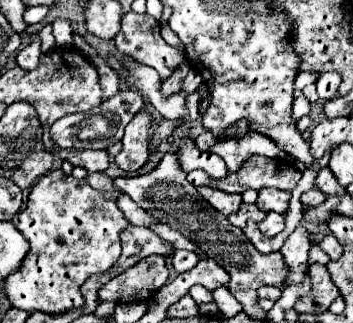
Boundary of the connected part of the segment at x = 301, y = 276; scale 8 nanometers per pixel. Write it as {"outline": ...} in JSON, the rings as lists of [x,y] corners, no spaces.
{"outline":[[[298,225],[296,231],[284,241],[284,247],[280,249],[280,253],[284,255],[286,267],[288,267],[288,277],[286,277],[286,283],[282,283],[282,289],[290,287],[290,285],[300,285],[306,279],[306,275],[308,275],[308,249],[310,249],[308,231]]]}

